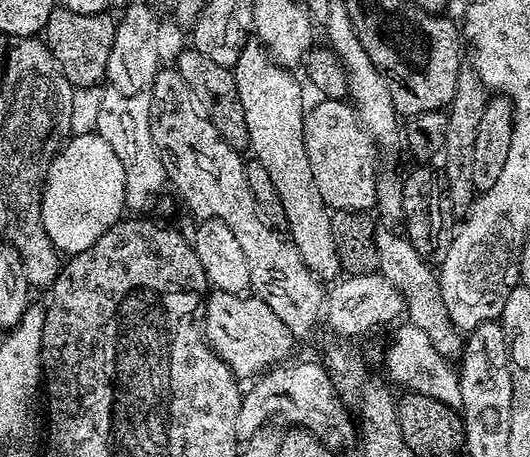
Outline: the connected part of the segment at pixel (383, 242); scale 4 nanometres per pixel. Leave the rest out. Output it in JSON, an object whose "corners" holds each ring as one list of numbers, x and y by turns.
{"corners":[[378,230,375,237,375,249,379,251,377,271,384,279,391,281,391,285,403,297,404,314,407,319,409,315,408,322,421,329,423,333,427,333,427,337,431,339,431,345,443,358,450,361,456,360,462,352,463,335,451,321,447,307,443,305,443,293,437,280,438,272,434,270,428,259,419,257,415,245,411,245,409,238,400,230,397,231]]}

